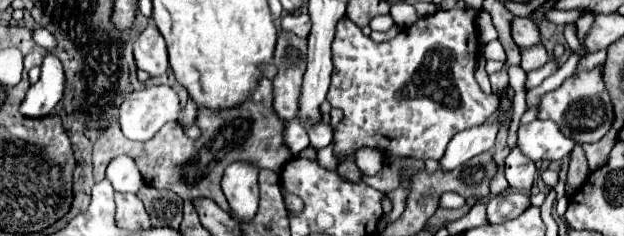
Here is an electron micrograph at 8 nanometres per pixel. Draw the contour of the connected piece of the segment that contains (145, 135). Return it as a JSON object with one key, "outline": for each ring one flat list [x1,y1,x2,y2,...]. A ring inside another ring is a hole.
{"outline":[[171,86,141,88,125,98,121,106,121,128,131,140,145,142,153,138,167,122,175,122,181,112,181,100]]}

